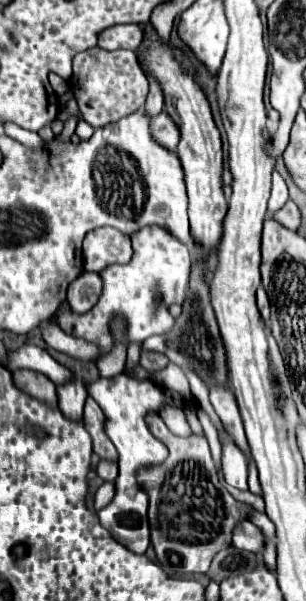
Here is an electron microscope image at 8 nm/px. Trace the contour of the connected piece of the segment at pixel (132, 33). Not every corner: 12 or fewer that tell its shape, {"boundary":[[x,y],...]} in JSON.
{"boundary":[[122,24],[104,30],[98,45],[108,51],[137,50],[142,28]]}

